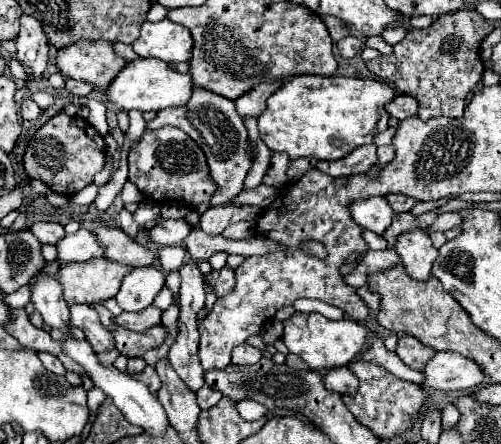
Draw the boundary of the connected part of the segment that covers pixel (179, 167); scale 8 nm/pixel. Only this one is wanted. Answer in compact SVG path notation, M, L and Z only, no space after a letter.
M164 126L158 130L146 130L144 136L130 148L130 182L140 188L140 192L158 202L160 206L188 204L198 206L208 202L218 186L210 178L210 168L202 148L182 130L174 126Z

